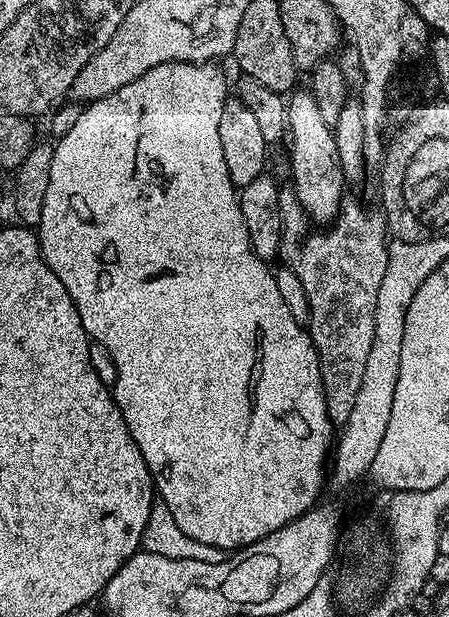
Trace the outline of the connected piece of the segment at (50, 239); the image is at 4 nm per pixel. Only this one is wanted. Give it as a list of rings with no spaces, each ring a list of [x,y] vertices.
[[[173,62],[172,64],[153,66],[153,70],[141,74],[141,78],[129,82],[129,86],[121,86],[121,90],[117,90],[105,98],[90,101],[82,109],[79,120],[71,127],[69,134],[54,141],[55,152],[50,167],[49,188],[45,193],[37,235],[39,237],[39,249],[43,252],[49,270],[53,270],[53,274],[57,274],[57,278],[61,278],[61,286],[65,286],[65,290],[69,290],[69,298],[73,298],[73,306],[77,306],[81,326],[98,347],[100,344],[107,351],[107,356],[111,359],[112,366],[115,367],[113,395],[121,414],[125,418],[125,426],[129,426],[129,434],[133,438],[133,442],[137,442],[137,450],[141,450],[141,454],[149,466],[149,474],[151,481],[155,484],[158,499],[169,508],[174,521],[189,538],[203,542],[207,546],[215,546],[224,550],[238,550],[244,548],[246,544],[252,544],[265,538],[273,530],[293,522],[301,514],[310,512],[312,508],[316,507],[317,501],[320,499],[320,497],[318,498],[319,491],[323,488],[323,480],[325,484],[323,467],[326,464],[328,467],[329,453],[333,448],[333,434],[331,438],[333,425],[327,413],[327,399],[323,393],[321,366],[317,358],[317,350],[311,341],[310,331],[304,325],[299,324],[297,318],[293,318],[293,314],[289,314],[289,306],[285,306],[285,301],[281,299],[281,290],[277,290],[277,278],[269,267],[268,261],[262,260],[259,255],[251,251],[249,230],[245,226],[245,218],[241,214],[241,206],[239,205],[239,193],[235,183],[229,178],[229,169],[225,166],[225,154],[221,151],[221,106],[229,99],[229,80],[227,84],[227,80],[223,77],[223,72],[219,67],[220,65],[215,62],[206,64]]]

